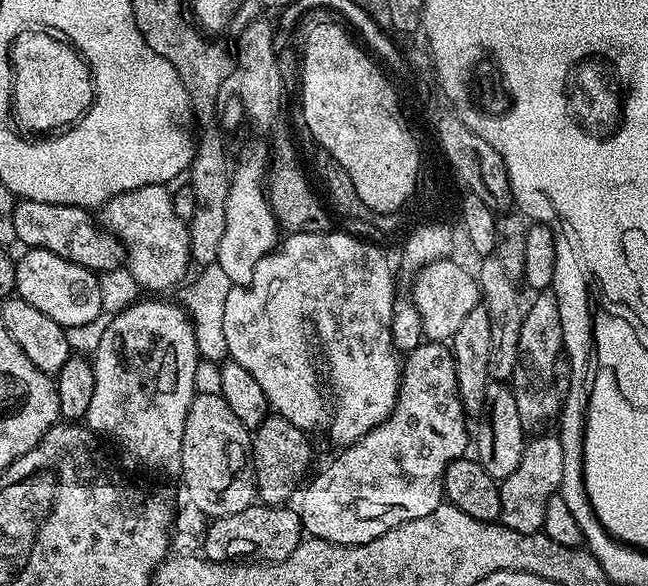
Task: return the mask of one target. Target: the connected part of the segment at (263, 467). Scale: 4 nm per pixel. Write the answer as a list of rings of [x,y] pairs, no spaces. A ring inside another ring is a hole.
[[[270,414],[251,433],[252,437],[252,471],[256,473],[256,495],[261,504],[274,504],[284,506],[288,500],[297,495],[298,489],[305,483],[309,475],[308,467],[312,464],[312,444],[309,433],[304,432],[294,422],[286,418]]]

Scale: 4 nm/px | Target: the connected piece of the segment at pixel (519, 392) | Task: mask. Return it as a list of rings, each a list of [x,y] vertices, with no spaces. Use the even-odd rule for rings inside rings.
[[[550,290],[531,297],[532,305],[524,308],[522,330],[518,334],[518,359],[508,381],[517,405],[518,418],[525,433],[541,435],[559,417],[560,388],[556,386],[556,364],[563,353],[562,318],[558,318],[558,298]]]

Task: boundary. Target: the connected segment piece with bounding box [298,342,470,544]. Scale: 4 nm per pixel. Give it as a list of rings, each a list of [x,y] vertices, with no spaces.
[[[421,342],[414,351],[407,353],[407,355],[403,357],[400,393],[398,394],[396,405],[392,413],[390,413],[381,424],[374,426],[374,430],[370,430],[361,440],[356,441],[355,444],[347,445],[347,447],[341,451],[344,453],[342,453],[337,460],[330,461],[316,477],[313,475],[311,479],[303,485],[302,491],[298,496],[298,501],[300,500],[300,504],[298,503],[298,511],[300,513],[301,529],[303,529],[311,539],[325,540],[331,544],[369,544],[370,542],[374,542],[374,538],[378,538],[382,534],[386,534],[390,530],[394,530],[414,518],[426,518],[426,514],[433,512],[439,504],[445,503],[444,475],[446,474],[446,466],[450,466],[450,462],[461,459],[461,457],[467,453],[464,452],[467,448],[469,451],[470,424],[468,428],[467,422],[469,423],[466,419],[464,407],[462,406],[462,398],[458,394],[458,374],[454,374],[454,358],[452,357],[451,347],[444,342]]]

